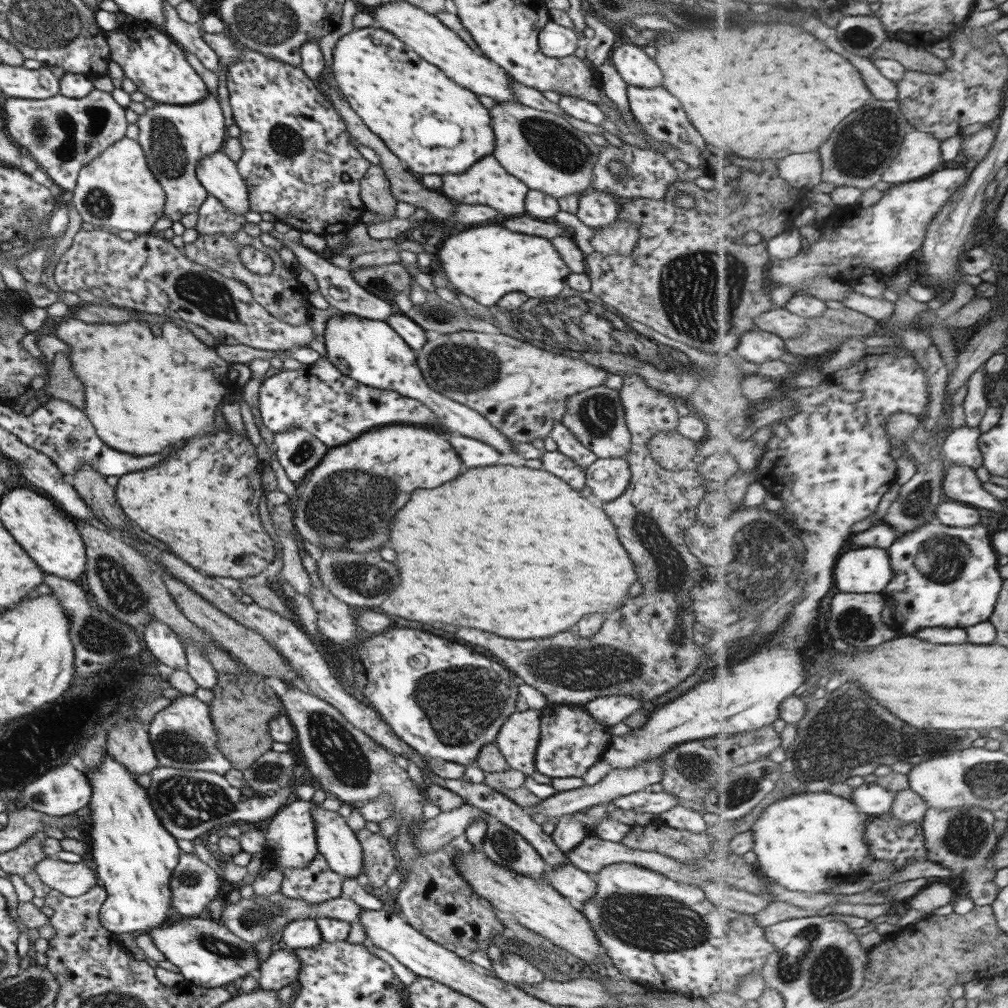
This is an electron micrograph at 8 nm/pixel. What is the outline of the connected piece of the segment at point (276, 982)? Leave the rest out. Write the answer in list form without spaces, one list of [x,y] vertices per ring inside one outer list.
[[[280,945],[277,946],[260,966],[260,989],[279,991],[288,985],[296,984],[300,966],[300,959],[294,953]]]

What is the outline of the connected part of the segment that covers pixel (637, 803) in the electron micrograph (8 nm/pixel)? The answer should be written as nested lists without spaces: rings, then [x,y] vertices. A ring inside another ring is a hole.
[[[651,790],[638,791],[626,796],[619,796],[612,800],[617,808],[634,810],[637,813],[649,812],[662,814],[679,804],[679,798],[666,791],[653,792]]]

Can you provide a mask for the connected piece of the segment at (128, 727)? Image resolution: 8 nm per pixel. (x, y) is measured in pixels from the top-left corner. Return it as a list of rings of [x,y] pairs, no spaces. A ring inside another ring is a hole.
[[[122,721],[107,732],[107,752],[134,776],[148,774],[159,766],[147,727],[141,721]]]

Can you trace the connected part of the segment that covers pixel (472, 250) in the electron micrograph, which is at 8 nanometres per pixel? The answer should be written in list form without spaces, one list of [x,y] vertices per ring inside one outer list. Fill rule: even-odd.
[[[486,226],[486,228],[472,228],[466,232],[460,232],[452,238],[448,238],[436,255],[440,260],[440,268],[450,280],[452,287],[456,288],[474,298],[474,300],[482,306],[492,306],[508,292],[523,292],[529,298],[542,298],[546,299],[548,296],[558,296],[560,292],[566,288],[566,283],[571,270],[564,264],[564,260],[560,258],[560,253],[554,248],[550,239],[544,240],[540,236],[524,236],[518,232],[510,232],[502,226]]]

